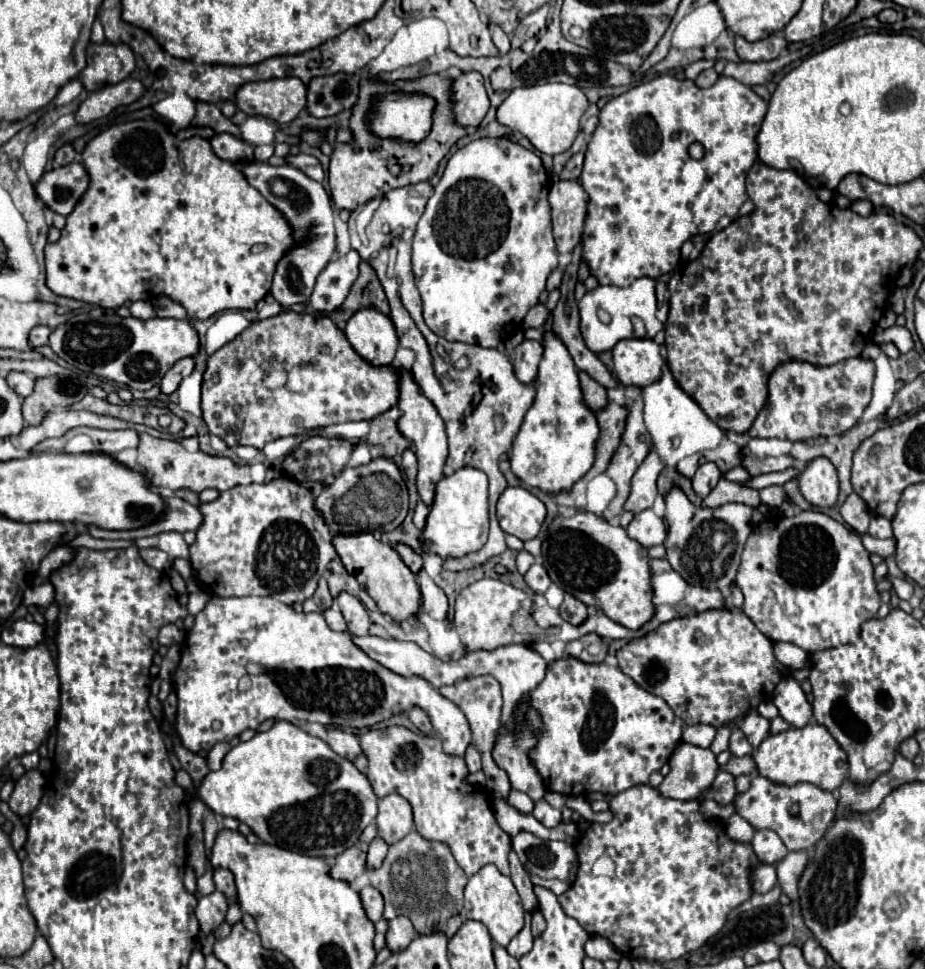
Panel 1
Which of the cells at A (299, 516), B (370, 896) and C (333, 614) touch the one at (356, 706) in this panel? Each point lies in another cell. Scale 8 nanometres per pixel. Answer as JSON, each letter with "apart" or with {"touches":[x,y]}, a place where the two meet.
{"A":{"touches":[253,595]},"B":"apart","C":{"touches":[330,627]}}

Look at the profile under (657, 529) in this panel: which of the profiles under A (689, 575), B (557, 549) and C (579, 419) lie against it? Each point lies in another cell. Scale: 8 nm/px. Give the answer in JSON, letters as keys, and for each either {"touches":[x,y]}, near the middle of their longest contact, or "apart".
{"A":{"touches":[666,531]},"B":{"touches":[635,540]},"C":"apart"}

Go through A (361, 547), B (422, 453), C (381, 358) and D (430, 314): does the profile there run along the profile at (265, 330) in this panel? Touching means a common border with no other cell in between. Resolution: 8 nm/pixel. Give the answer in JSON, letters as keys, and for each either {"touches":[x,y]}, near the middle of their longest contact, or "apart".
{"A":"apart","B":{"touches":[398,386]},"C":{"touches":[360,355]},"D":"apart"}

